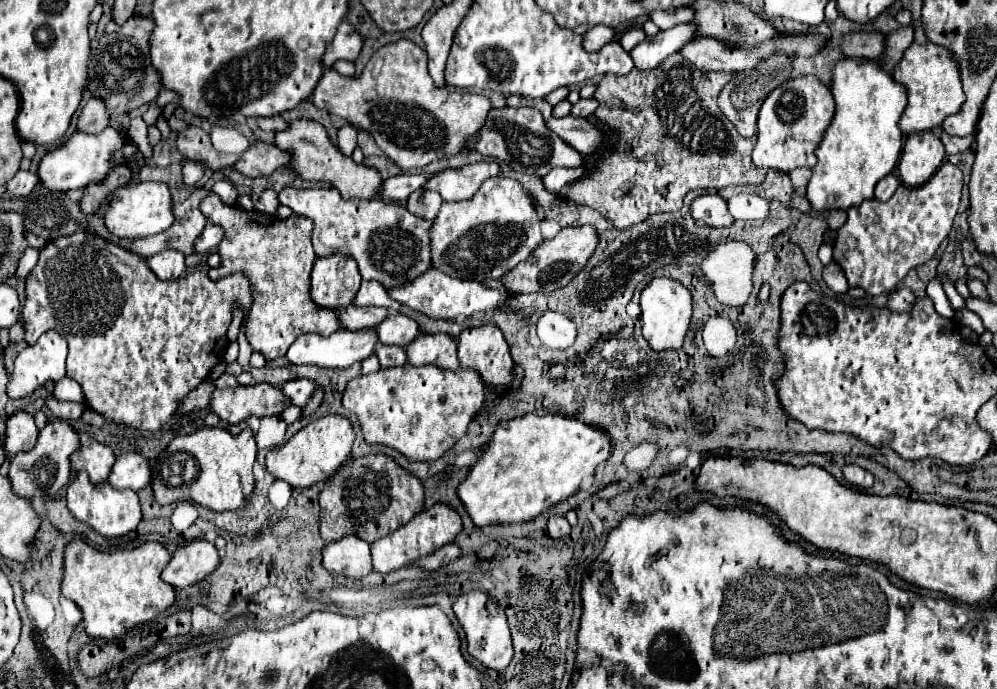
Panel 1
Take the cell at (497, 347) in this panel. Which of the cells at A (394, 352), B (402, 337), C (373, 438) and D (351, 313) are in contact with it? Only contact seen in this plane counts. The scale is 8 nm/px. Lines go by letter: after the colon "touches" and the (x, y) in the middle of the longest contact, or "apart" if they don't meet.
A: apart
B: apart
C: touches (478, 372)
D: apart

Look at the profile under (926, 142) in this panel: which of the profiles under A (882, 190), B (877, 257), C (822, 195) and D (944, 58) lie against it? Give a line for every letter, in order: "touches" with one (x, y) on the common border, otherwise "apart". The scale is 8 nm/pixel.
A: touches (897, 176)
B: touches (927, 180)
C: touches (901, 152)
D: touches (919, 131)

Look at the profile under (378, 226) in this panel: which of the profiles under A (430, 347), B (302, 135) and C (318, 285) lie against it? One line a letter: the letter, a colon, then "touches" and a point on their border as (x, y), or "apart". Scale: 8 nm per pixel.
A: apart
B: touches (352, 197)
C: touches (347, 257)

